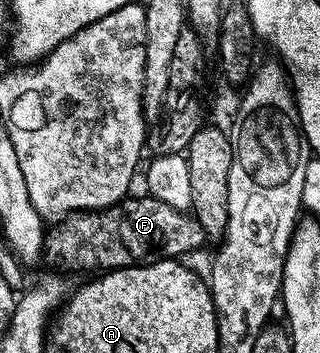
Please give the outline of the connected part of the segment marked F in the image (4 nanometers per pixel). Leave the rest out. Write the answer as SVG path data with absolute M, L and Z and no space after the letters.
M150 197L126 198L114 207L104 207L102 211L77 211L52 227L55 228L46 232L46 258L63 267L76 267L79 271L100 267L98 270L106 273L161 259L179 259L208 242L207 234L194 214L184 214Z

